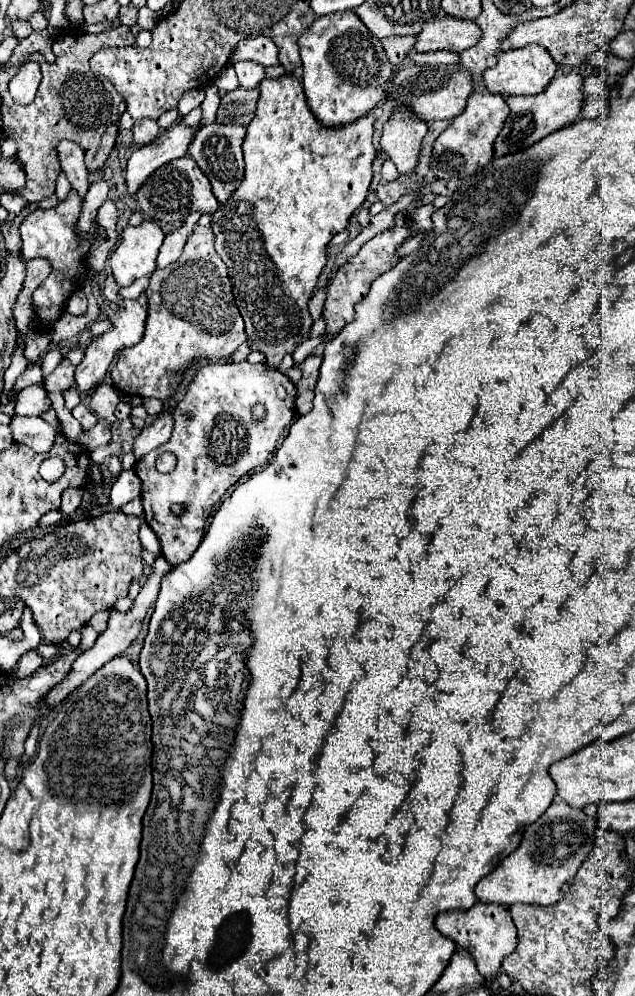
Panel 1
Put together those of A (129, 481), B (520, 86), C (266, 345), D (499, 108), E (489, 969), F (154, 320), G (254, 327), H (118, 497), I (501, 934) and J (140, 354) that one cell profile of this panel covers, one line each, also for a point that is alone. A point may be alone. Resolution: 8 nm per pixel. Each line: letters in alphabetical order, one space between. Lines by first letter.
A H
B
C G
D
E I
F J

